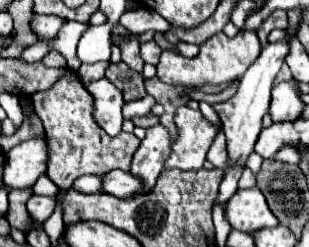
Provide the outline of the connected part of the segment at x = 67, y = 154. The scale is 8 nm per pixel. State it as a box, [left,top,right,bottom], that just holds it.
[31,72,139,188]

